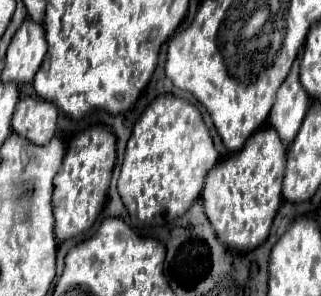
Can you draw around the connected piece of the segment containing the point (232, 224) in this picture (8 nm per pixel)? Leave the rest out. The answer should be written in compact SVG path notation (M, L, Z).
M265 126L247 138L243 150L219 160L205 178L203 206L219 240L237 252L257 248L269 236L271 222L283 202L281 180L285 170L285 146L275 128Z

